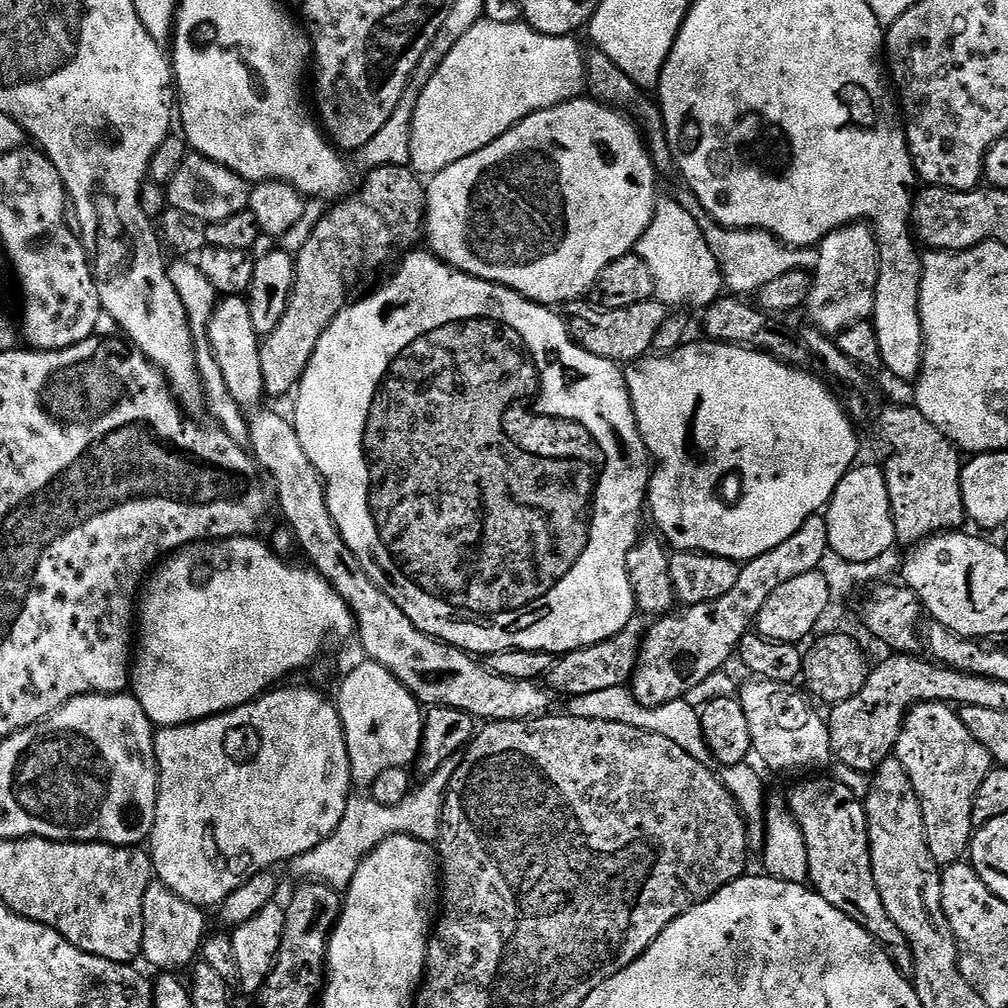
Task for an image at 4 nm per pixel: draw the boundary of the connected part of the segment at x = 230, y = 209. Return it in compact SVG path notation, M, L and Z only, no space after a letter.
M188 154L188 157L177 166L172 181L166 184L166 204L169 208L194 214L194 218L209 225L245 211L249 207L249 193L249 181L243 180L237 172L231 172L226 166L205 156Z

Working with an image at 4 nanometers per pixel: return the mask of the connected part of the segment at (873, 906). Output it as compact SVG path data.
M837 778L830 780L804 780L792 788L792 793L787 793L786 803L788 811L798 822L802 830L802 838L806 842L806 858L810 862L808 879L811 887L819 896L826 898L830 906L842 910L846 918L854 918L862 930L874 937L883 946L893 966L906 977L911 977L914 970L912 951L906 942L906 934L894 926L894 922L886 914L886 906L882 906L882 898L878 894L878 886L874 886L874 870L870 862L870 842L868 841L868 819L864 809L864 801L848 785L844 785Z

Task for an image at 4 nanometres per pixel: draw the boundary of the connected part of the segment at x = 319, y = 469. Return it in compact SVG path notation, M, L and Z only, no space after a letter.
M412 250L405 255L409 256L397 266L396 276L390 277L377 292L370 293L365 300L360 300L357 304L356 301L349 303L348 307L340 311L338 318L334 318L334 322L330 322L326 334L322 334L322 338L312 355L312 360L306 366L304 376L294 392L294 397L296 396L294 423L298 442L302 442L302 450L306 450L306 458L310 458L314 470L324 483L324 497L328 503L328 509L346 542L346 546L350 546L350 550L354 550L354 558L358 558L358 562L362 562L362 570L366 570L366 574L370 574L372 581L400 607L402 614L406 614L406 618L410 618L410 622L414 622L414 626L418 626L428 636L435 636L437 640L445 640L448 644L455 644L456 647L473 654L513 652L514 650L563 654L614 638L619 632L625 631L631 625L628 623L631 622L632 615L637 615L638 612L636 596L632 592L632 583L628 581L628 551L635 546L642 532L640 511L645 511L646 508L650 479L648 447L645 446L640 428L636 425L636 415L632 409L632 399L628 393L628 383L624 380L623 371L618 367L617 361L607 360L598 354L590 354L580 347L573 340L565 317L561 313L560 316L556 313L559 311L543 304L535 304L512 288L494 282L486 282L482 278L467 276L464 272L459 272L457 268L443 264L437 256L432 255L431 251L416 251L420 250Z

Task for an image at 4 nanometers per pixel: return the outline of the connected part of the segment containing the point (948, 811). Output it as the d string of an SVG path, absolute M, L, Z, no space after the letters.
M933 702L908 710L894 756L902 762L918 794L926 842L934 862L941 866L961 863L972 846L974 794L993 770L992 755L962 726L955 707Z

